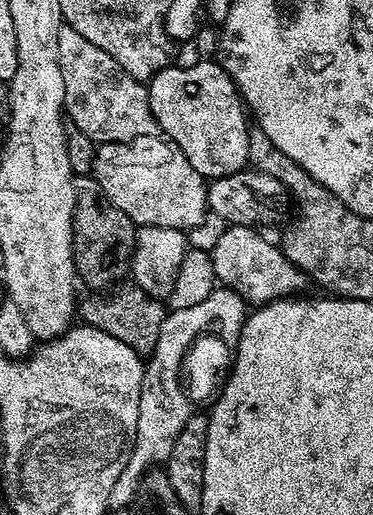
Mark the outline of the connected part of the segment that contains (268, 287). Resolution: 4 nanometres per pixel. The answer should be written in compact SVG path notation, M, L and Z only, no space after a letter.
M229 224L211 251L216 281L222 287L234 290L246 304L254 307L300 295L304 291L301 289L307 286L305 274L287 260L284 249L261 233L260 229L251 226Z

